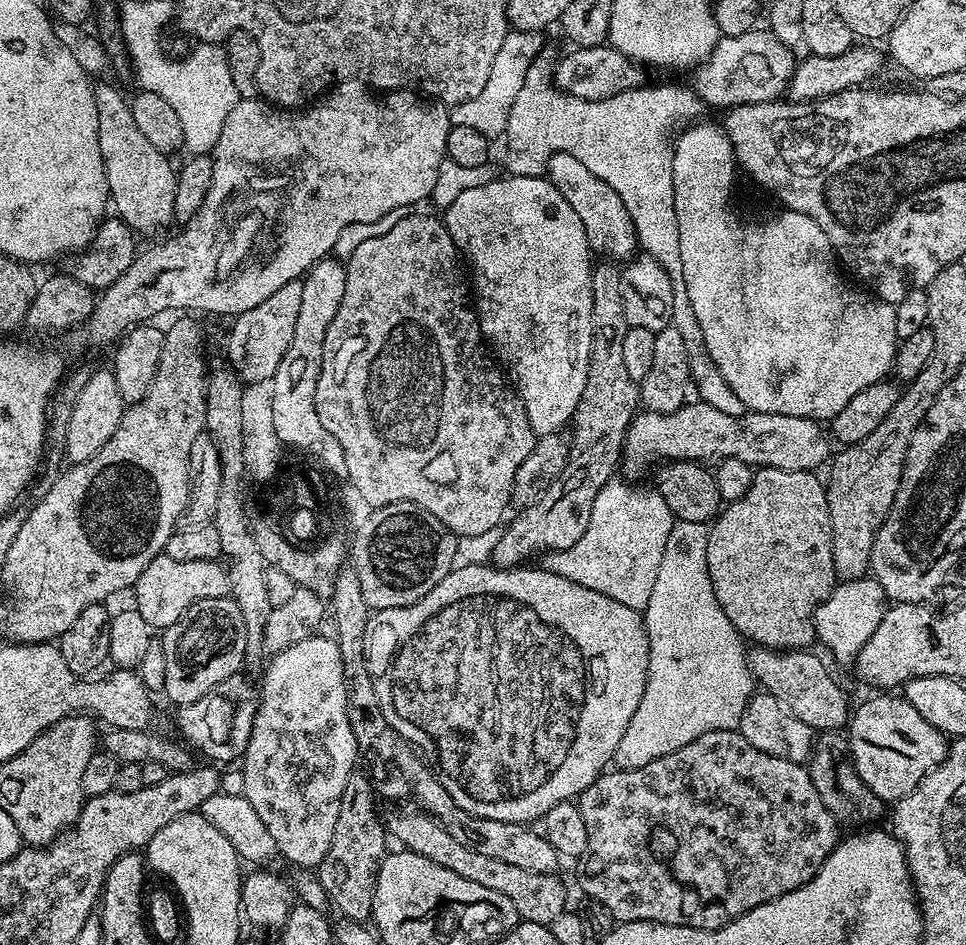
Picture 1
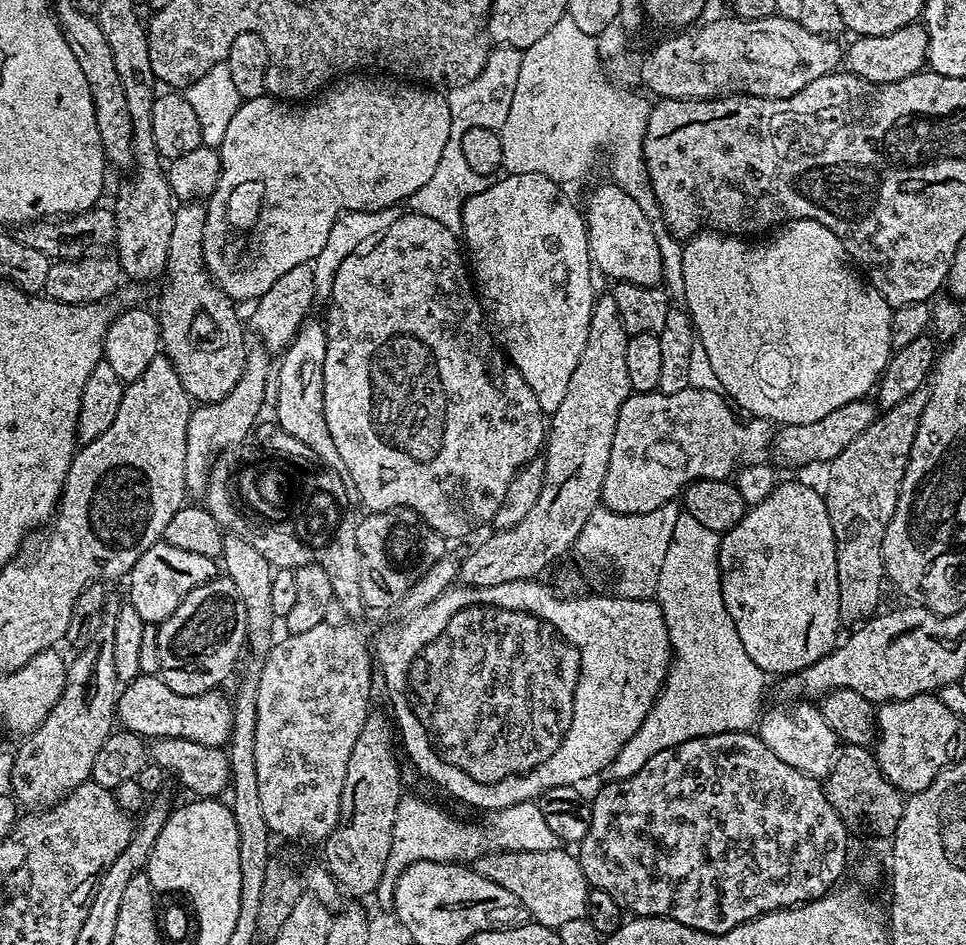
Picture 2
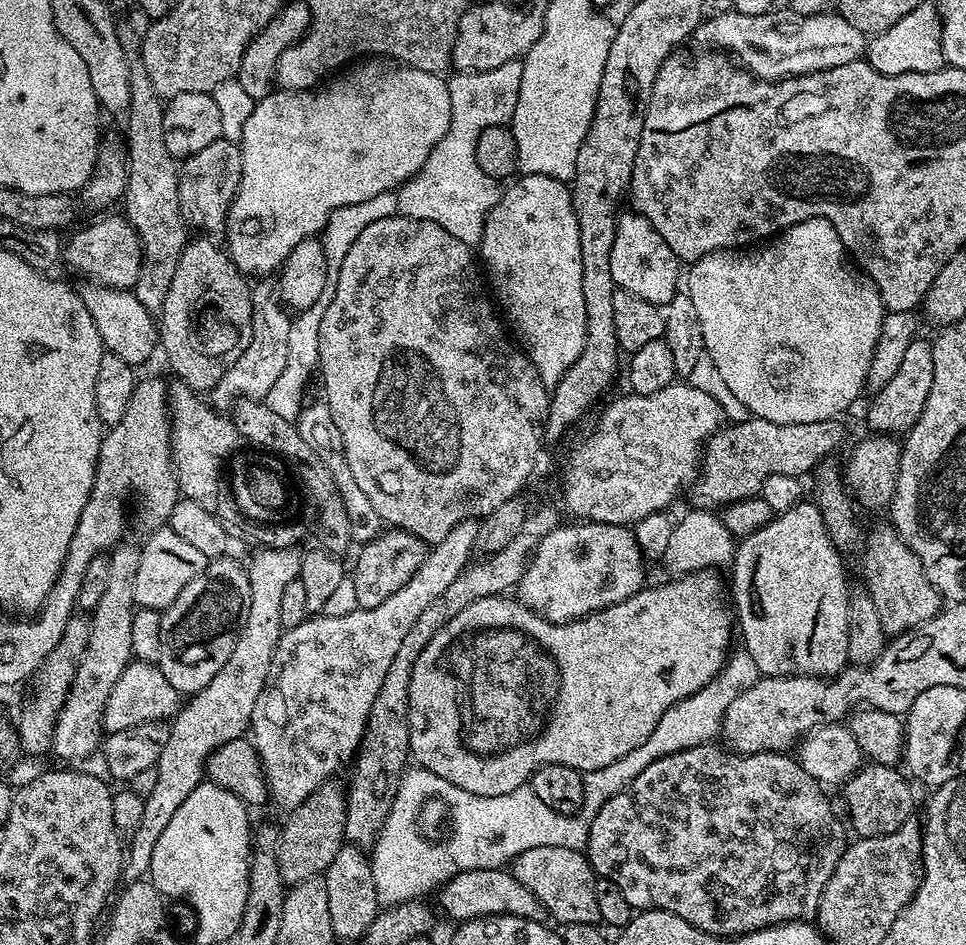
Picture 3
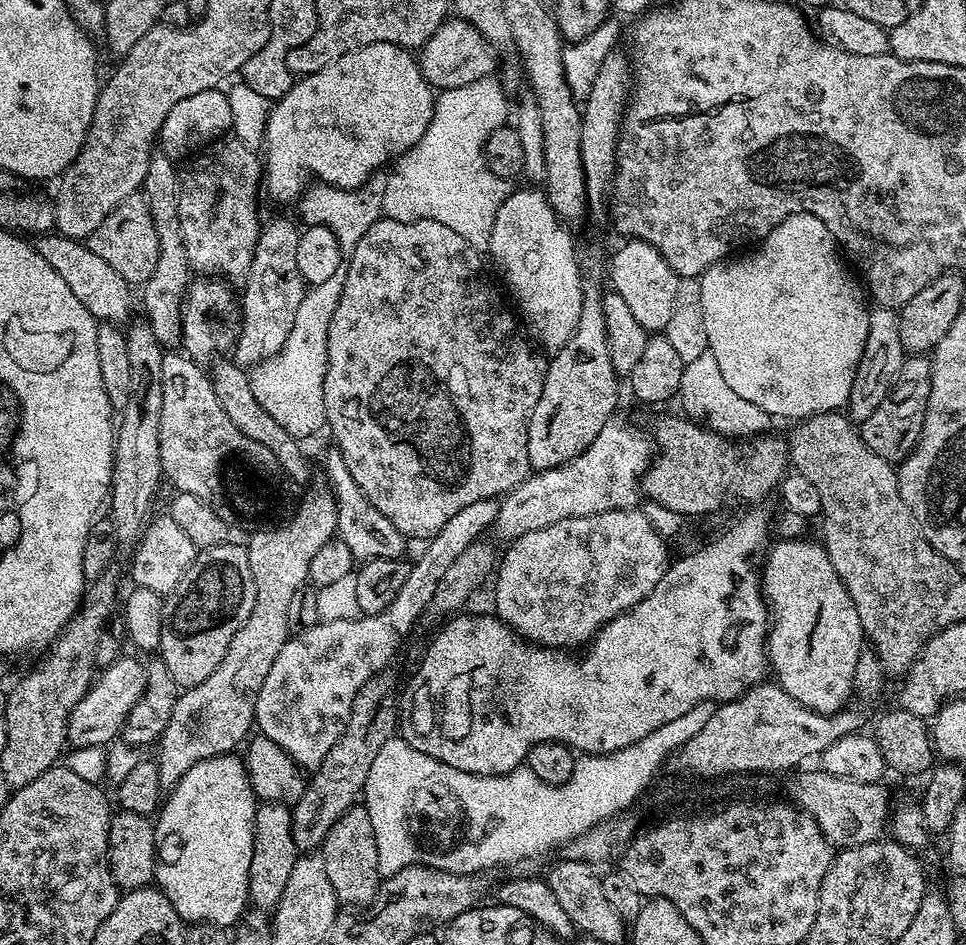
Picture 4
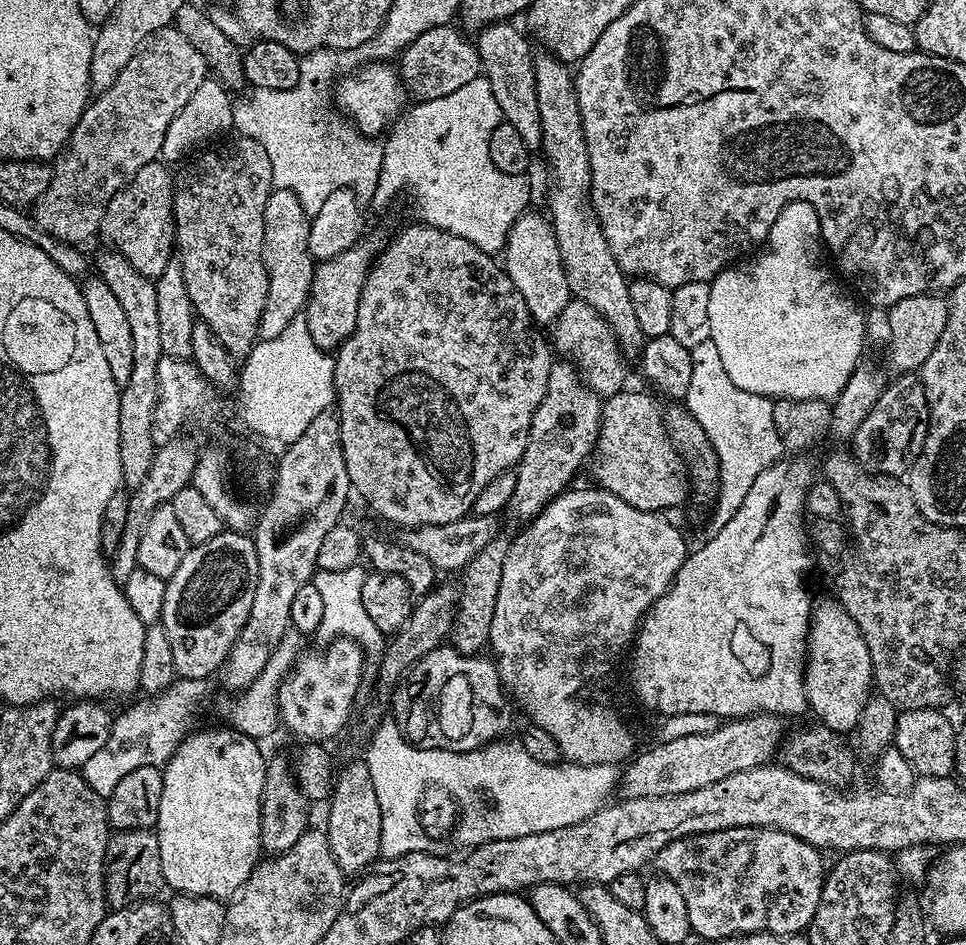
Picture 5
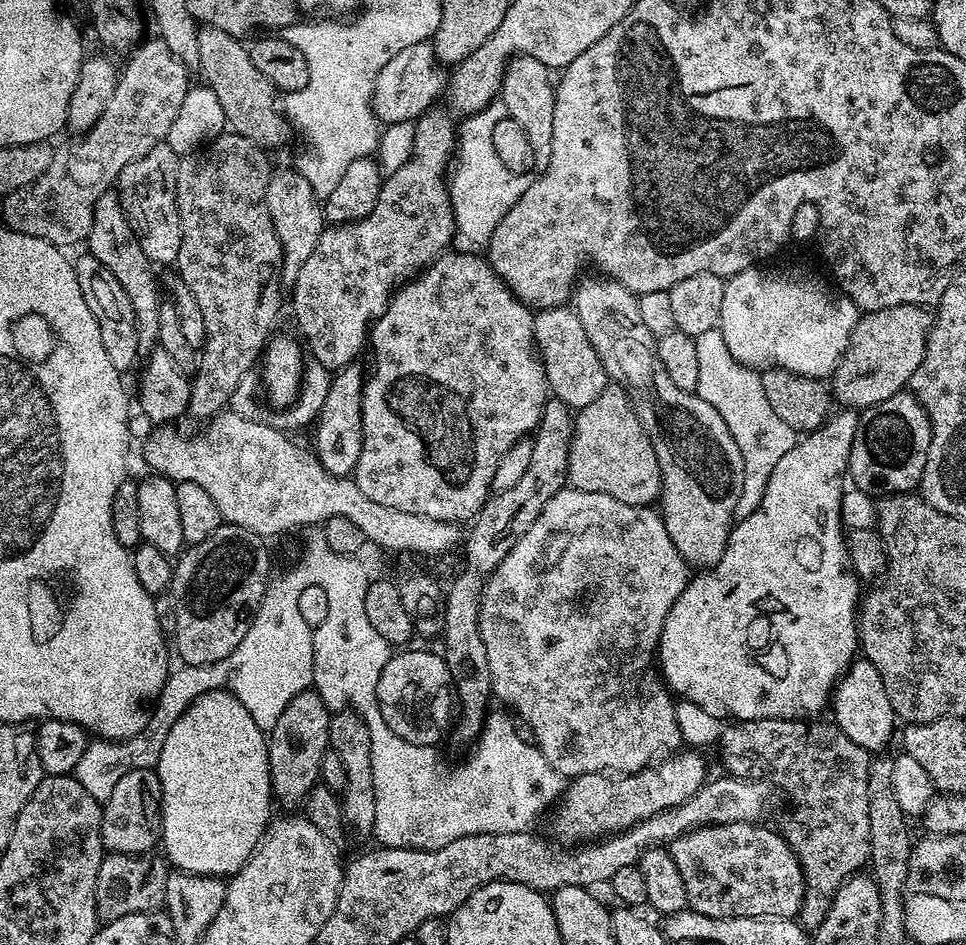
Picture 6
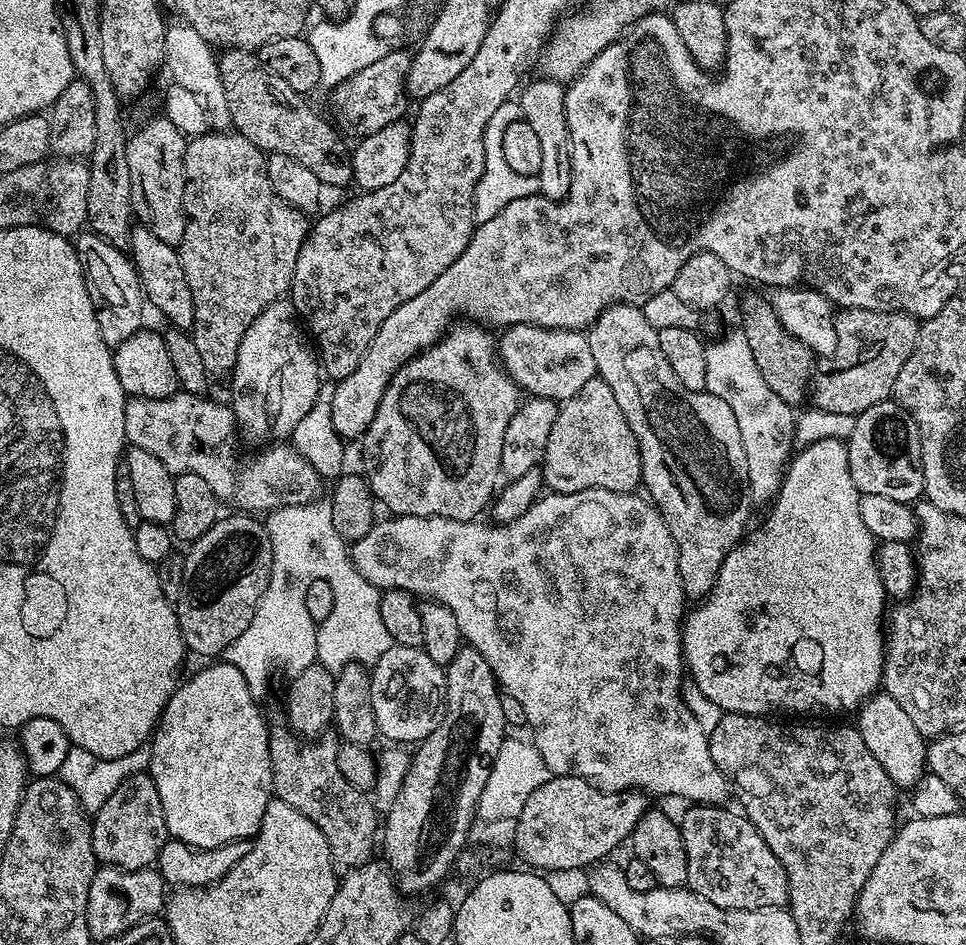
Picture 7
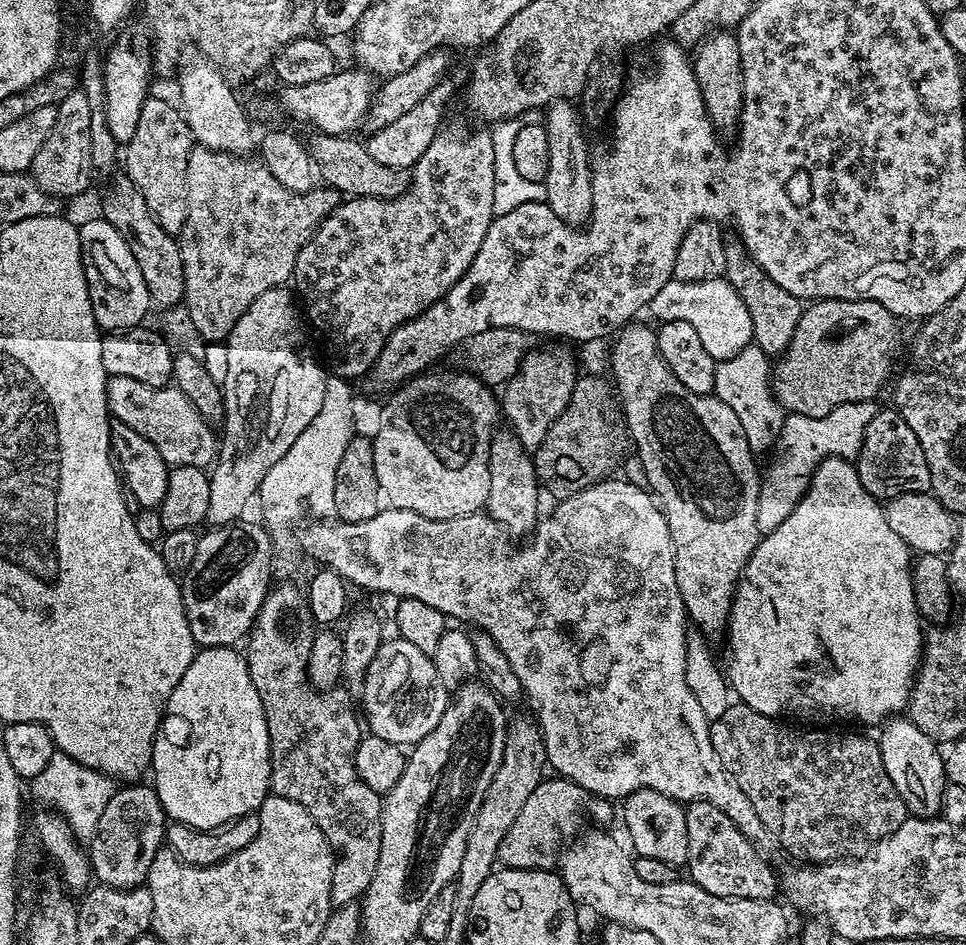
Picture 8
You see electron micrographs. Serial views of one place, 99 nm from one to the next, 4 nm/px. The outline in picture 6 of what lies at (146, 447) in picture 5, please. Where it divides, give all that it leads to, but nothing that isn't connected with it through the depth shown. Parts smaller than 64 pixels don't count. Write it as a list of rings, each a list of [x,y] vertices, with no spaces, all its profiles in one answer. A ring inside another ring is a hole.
[[[109,190],[102,194],[102,198],[98,198],[86,248],[91,256],[102,262],[102,266],[106,266],[106,270],[110,270],[110,274],[114,274],[114,278],[118,278],[122,290],[126,290],[126,298],[130,298],[130,306],[134,310],[140,351],[144,354],[151,352],[158,344],[158,310],[162,303],[162,284],[158,276],[156,280],[157,269],[152,261],[146,258],[115,191]]]

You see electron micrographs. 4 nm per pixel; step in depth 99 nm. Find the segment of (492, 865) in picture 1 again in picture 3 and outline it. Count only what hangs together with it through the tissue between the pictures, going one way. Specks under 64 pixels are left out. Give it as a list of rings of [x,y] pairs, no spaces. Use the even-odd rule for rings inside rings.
[[[536,846],[534,850],[526,850],[526,854],[518,854],[510,871],[534,898],[538,898],[540,907],[557,920],[557,925],[601,923],[594,895],[598,877],[583,851],[570,850],[566,846]]]

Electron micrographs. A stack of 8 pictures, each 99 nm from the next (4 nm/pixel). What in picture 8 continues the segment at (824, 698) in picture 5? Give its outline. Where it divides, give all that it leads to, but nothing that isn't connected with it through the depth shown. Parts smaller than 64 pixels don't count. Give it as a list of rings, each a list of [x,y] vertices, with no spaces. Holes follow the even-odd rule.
[[[907,718],[889,719],[879,732],[882,766],[886,766],[886,774],[890,774],[890,782],[894,782],[894,790],[898,790],[909,813],[916,818],[939,817],[946,777],[945,753],[938,747],[937,741],[922,734],[922,730],[918,730],[918,726],[914,726],[914,722]]]

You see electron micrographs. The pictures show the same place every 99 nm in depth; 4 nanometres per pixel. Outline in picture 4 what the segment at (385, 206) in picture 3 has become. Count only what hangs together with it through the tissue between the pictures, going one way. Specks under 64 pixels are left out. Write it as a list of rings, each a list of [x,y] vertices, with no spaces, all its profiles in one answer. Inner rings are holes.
[[[377,174],[370,177],[361,188],[335,188],[329,184],[313,183],[298,201],[299,219],[304,219],[303,223],[308,226],[317,224],[329,228],[334,238],[338,238],[341,253],[350,254],[354,246],[362,242],[362,234],[366,234],[366,230],[370,230],[370,226],[374,226],[374,222],[384,216],[382,198],[386,195],[387,181],[387,175]],[[314,284],[305,291],[302,306],[298,306],[298,315],[294,318],[294,326],[290,330],[290,338],[286,338],[286,346],[274,354],[274,358],[266,358],[261,364],[251,369],[254,398],[282,430],[297,438],[312,436],[319,428],[325,427],[324,419],[324,383],[326,382],[326,366],[328,365],[328,317],[330,315],[330,296],[328,300],[327,284]]]

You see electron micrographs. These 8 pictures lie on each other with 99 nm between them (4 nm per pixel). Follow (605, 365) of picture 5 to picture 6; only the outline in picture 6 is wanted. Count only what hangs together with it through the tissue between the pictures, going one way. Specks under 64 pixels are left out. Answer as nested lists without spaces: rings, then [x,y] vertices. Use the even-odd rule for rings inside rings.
[[[568,306],[537,311],[532,317],[532,329],[536,350],[548,379],[549,393],[573,410],[590,406],[610,381],[594,346],[590,346],[590,338],[586,338],[586,330],[582,330],[576,311]]]

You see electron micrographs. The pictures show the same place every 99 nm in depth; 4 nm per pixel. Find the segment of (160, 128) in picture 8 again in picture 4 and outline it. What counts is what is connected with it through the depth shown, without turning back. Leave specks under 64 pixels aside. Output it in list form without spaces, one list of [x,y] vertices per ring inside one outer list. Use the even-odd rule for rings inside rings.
[[[140,194],[127,196],[111,214],[102,218],[102,226],[88,236],[86,243],[98,258],[114,266],[130,286],[144,285],[150,274],[154,274],[154,266],[158,266],[158,230],[154,230],[148,201]]]

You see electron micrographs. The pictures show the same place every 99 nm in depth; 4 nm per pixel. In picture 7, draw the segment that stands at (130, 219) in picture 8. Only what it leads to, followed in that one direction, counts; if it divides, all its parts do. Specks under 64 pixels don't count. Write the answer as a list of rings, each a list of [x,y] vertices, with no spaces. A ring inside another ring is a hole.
[[[133,227],[130,233],[130,259],[140,276],[140,288],[144,299],[165,316],[171,327],[181,330],[191,329],[194,322],[194,298],[190,294],[190,285],[186,283],[186,274],[182,274],[182,262],[179,251],[173,245],[162,242],[151,228]]]

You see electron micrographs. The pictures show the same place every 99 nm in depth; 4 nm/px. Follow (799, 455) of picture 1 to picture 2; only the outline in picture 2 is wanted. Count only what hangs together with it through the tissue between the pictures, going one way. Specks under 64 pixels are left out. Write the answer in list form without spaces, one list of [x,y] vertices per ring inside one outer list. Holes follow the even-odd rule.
[[[691,386],[678,390],[678,394],[657,390],[628,396],[618,410],[618,426],[614,426],[610,466],[606,466],[606,478],[600,491],[603,507],[624,515],[647,514],[675,501],[682,490],[696,480],[728,480],[741,462],[763,457],[760,455],[772,446],[772,421],[752,418],[749,424],[743,424],[735,414],[733,405],[720,392]]]

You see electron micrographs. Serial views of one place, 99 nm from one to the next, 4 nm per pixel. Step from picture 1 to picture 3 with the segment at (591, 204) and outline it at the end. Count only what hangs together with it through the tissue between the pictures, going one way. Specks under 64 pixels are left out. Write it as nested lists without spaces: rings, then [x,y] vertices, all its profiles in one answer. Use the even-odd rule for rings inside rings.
[[[635,210],[619,213],[614,246],[610,249],[610,274],[614,274],[619,291],[661,306],[668,305],[676,297],[682,284],[681,261],[677,260],[674,250],[666,246],[662,234],[658,234],[658,230],[654,230],[654,226],[650,226],[650,222],[646,222],[646,218]]]

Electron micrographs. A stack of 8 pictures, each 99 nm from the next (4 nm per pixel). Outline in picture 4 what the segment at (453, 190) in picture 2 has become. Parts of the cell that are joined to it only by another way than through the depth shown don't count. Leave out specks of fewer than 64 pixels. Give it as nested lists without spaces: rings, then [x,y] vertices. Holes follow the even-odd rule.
[[[495,75],[478,78],[478,82],[470,82],[470,86],[443,89],[436,96],[436,109],[426,134],[422,134],[420,141],[393,163],[387,173],[386,195],[382,198],[384,216],[398,222],[442,222],[442,226],[450,226],[454,234],[466,238],[470,246],[481,250],[487,249],[490,234],[494,230],[494,218],[502,202],[506,202],[510,184],[509,181],[498,178],[498,174],[494,174],[486,166],[484,143],[486,138],[490,138],[490,134],[494,134],[494,130],[505,127],[508,100],[509,93],[505,92],[503,83]]]

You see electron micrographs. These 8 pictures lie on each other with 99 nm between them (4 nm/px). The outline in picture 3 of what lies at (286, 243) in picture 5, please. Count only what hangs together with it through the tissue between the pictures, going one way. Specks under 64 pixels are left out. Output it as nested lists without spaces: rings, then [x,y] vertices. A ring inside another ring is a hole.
[[[260,282],[252,288],[252,337],[250,346],[242,350],[242,358],[226,370],[224,377],[210,389],[210,403],[217,410],[231,409],[237,400],[250,399],[263,401],[267,397],[270,386],[286,370],[286,353],[290,346],[290,326],[292,316],[285,305],[278,299],[277,293],[268,282]]]

